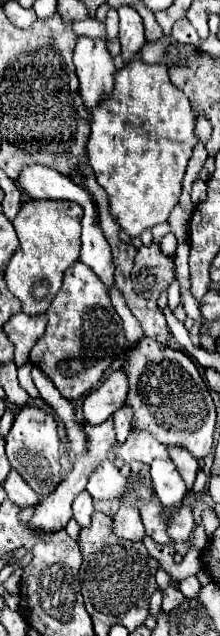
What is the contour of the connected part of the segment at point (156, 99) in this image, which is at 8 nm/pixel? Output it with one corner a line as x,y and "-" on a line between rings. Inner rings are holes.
132,60
116,72
112,94
92,110
92,134
86,150
98,184
108,192
112,216
132,238
140,236
146,228
168,220
172,208
180,200
184,170
196,142
196,114
184,92
170,82
166,64
144,64
142,60

